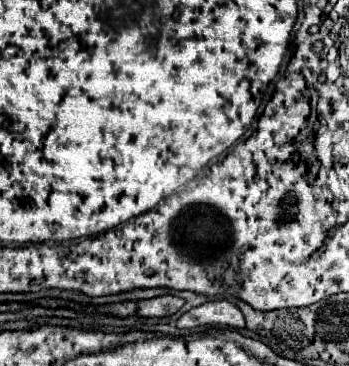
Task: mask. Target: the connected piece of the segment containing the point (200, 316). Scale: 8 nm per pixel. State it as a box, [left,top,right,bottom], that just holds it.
[177,300,245,328]

